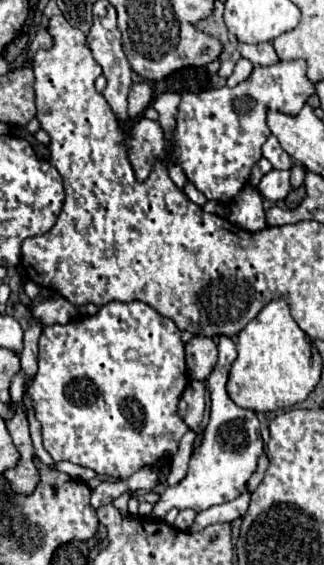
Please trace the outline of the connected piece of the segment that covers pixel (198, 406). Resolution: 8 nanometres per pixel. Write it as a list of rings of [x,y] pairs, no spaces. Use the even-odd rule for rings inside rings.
[[[190,382],[188,388],[184,390],[180,404],[178,404],[180,416],[184,418],[184,422],[188,424],[190,430],[198,432],[200,430],[200,422],[204,416],[204,384],[202,382]]]

